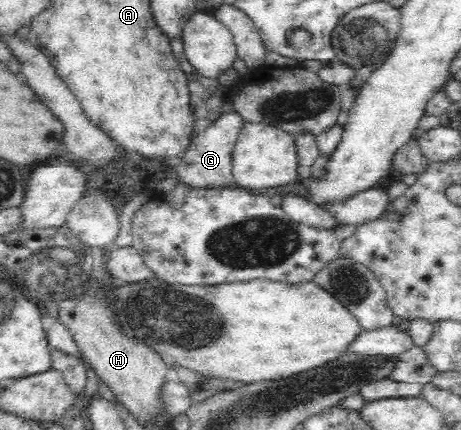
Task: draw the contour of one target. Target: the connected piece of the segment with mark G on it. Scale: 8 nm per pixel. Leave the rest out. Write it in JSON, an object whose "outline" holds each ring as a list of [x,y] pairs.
{"outline":[[[236,112],[223,113],[194,137],[186,149],[186,154],[179,159],[180,163],[174,166],[168,165],[177,176],[178,183],[182,183],[188,188],[234,187],[234,176],[232,175],[233,148],[244,123],[242,116]]]}

